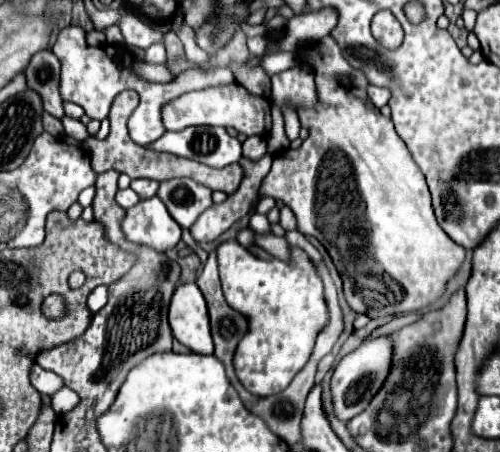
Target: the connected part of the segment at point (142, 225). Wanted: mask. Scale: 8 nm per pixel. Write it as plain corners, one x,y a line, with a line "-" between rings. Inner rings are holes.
159,197
143,199
127,209
121,229
127,241
153,247
161,253
173,249
181,241
181,227
167,213

